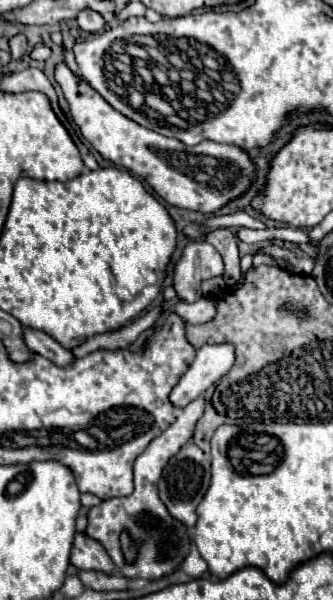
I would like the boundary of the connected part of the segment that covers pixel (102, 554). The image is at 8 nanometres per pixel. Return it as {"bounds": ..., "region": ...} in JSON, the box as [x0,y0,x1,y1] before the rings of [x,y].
{"bounds":[71,533,113,571],"region":[[[75,533],[73,549],[71,549],[71,563],[77,569],[89,569],[89,571],[113,571],[113,561],[107,555],[105,547],[97,541],[91,539],[85,533]]]}

